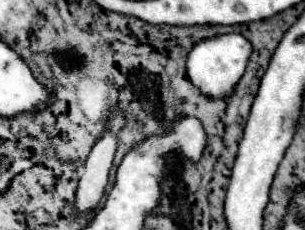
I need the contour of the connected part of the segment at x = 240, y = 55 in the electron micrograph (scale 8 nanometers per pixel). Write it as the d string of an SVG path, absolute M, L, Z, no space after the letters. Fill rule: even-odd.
M224 34L214 40L202 40L188 54L186 62L188 80L202 92L202 96L210 100L226 100L232 96L234 86L240 82L250 52L252 52L250 42L240 34Z

